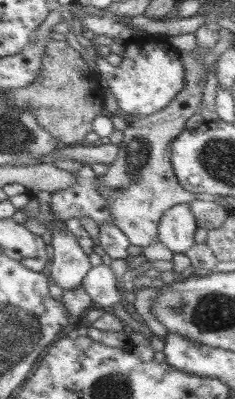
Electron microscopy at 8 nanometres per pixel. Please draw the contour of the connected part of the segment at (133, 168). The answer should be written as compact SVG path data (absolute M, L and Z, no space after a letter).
M194 47L195 57L179 53L185 67L185 88L167 105L167 108L149 116L141 116L118 135L119 157L109 165L107 173L98 176L99 192L107 198L107 208L115 218L113 223L128 237L131 245L142 249L159 241L157 228L161 216L173 205L189 203L195 194L185 191L174 173L171 163L171 143L183 130L188 119L202 109L203 91L205 91L204 47Z

